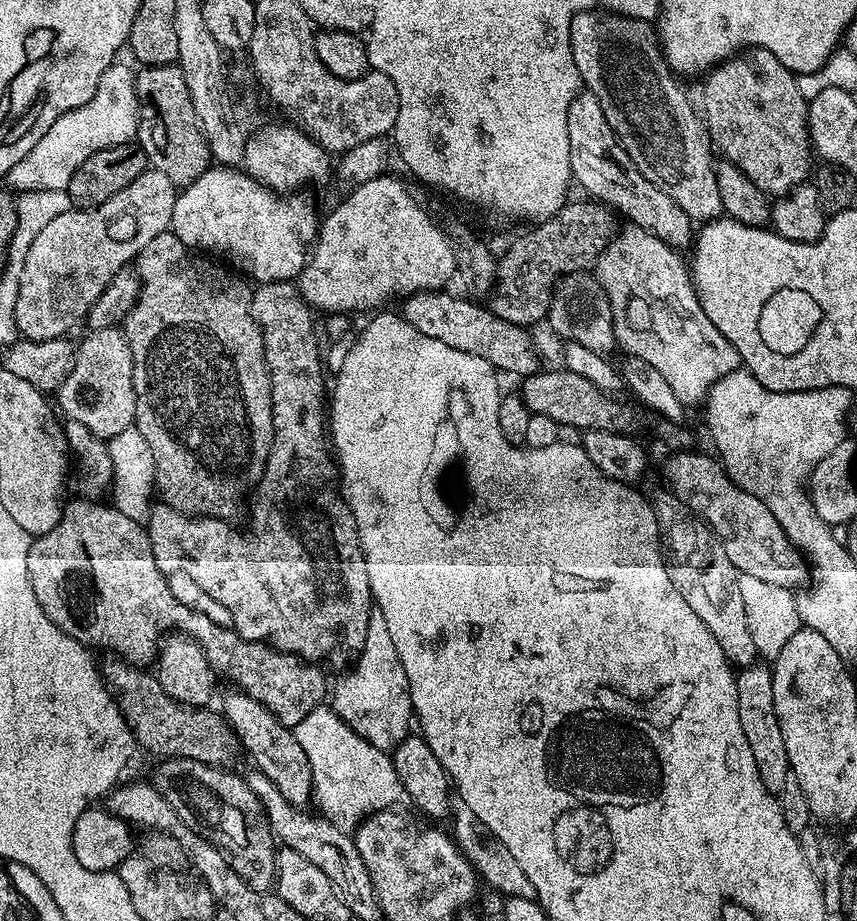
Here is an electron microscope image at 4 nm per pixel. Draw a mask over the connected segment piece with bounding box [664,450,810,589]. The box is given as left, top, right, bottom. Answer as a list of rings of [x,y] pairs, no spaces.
[[[673,451],[672,457],[665,462],[667,491],[673,492],[711,528],[741,576],[762,578],[762,582],[770,582],[770,586],[783,588],[795,589],[796,584],[807,585],[810,580],[809,561],[792,544],[774,514],[754,494],[737,486],[715,455],[703,456],[700,452],[692,451]]]

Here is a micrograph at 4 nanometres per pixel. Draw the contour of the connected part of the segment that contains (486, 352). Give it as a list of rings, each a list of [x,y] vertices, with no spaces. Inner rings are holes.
[[[448,290],[413,292],[412,295],[403,297],[402,319],[428,338],[446,342],[446,346],[454,346],[454,350],[486,358],[486,362],[490,362],[501,373],[517,372],[520,378],[533,375],[538,365],[532,340],[524,333],[527,331],[521,325],[506,322],[498,314],[494,314],[491,307],[484,305],[483,308],[480,305],[483,303],[472,298],[467,299],[451,296]]]

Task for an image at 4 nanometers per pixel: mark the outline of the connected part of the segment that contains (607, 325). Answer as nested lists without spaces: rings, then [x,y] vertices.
[[[575,272],[561,276],[552,289],[552,305],[548,307],[546,324],[556,332],[561,332],[565,341],[581,344],[591,352],[608,354],[617,347],[616,335],[612,329],[612,311],[604,294],[604,288],[588,272]]]

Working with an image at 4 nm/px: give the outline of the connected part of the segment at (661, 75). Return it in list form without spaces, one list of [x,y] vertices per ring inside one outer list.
[[[593,10],[579,12],[572,19],[572,37],[570,46],[574,54],[574,64],[578,66],[581,85],[598,98],[606,122],[620,139],[620,145],[630,154],[634,166],[654,186],[658,186],[693,222],[715,220],[723,213],[722,198],[718,194],[716,177],[717,157],[712,157],[714,145],[708,134],[708,126],[701,113],[692,109],[688,96],[684,93],[681,81],[675,72],[668,67],[668,59],[663,50],[653,25],[647,20],[635,20],[629,16],[619,16],[617,12]]]

